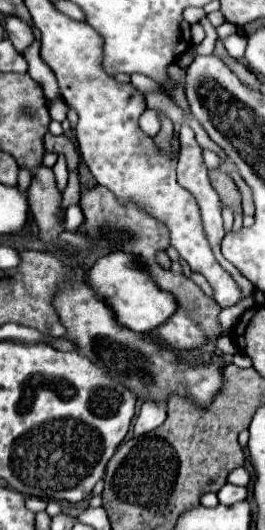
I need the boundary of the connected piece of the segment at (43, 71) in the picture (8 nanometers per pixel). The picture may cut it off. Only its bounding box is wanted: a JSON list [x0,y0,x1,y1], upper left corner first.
[24,40,60,102]

